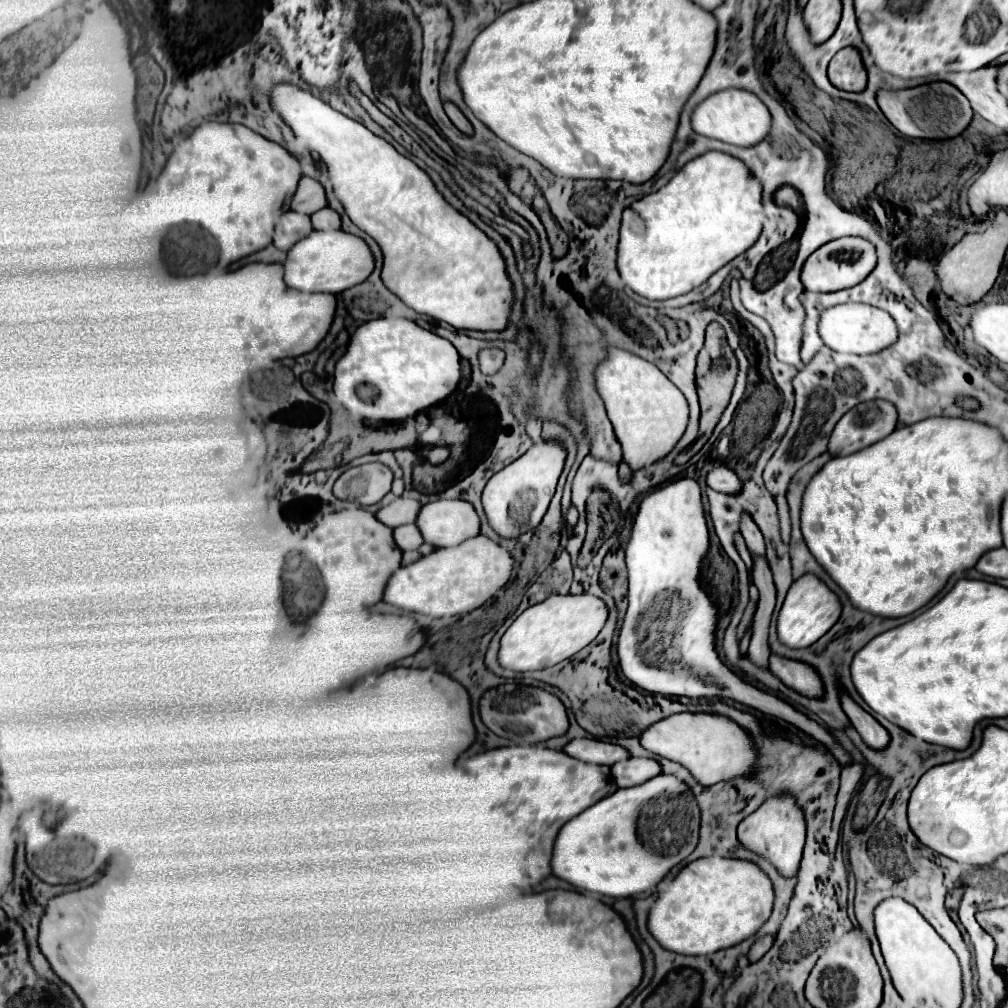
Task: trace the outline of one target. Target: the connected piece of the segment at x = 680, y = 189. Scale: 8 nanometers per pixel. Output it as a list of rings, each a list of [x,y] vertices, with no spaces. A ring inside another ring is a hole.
[[[706,152],[686,162],[660,190],[622,212],[616,270],[624,284],[648,300],[668,300],[700,286],[760,236],[762,186],[740,160]]]

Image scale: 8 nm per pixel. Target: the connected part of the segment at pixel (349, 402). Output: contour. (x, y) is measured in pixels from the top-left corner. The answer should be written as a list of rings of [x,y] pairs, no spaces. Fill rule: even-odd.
[[[376,318],[356,328],[356,332],[350,336],[346,344],[346,352],[336,362],[334,368],[334,396],[340,406],[344,406],[350,414],[360,416],[366,424],[372,424],[376,420],[404,420],[410,418],[440,400],[444,400],[450,392],[456,390],[460,382],[460,356],[456,348],[436,336],[430,330],[420,328],[418,324],[406,320],[406,318]],[[370,384],[378,390],[378,396],[372,402],[366,402],[358,396],[358,386]]]

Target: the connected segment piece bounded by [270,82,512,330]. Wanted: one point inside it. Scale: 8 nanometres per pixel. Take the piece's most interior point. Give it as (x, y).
(436, 261)

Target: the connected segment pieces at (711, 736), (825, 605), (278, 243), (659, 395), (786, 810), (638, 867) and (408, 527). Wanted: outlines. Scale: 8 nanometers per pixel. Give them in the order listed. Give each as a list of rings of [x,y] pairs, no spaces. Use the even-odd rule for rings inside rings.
[[[674,714],[646,728],[640,734],[640,744],[652,754],[668,758],[684,766],[702,786],[712,786],[732,776],[744,776],[756,758],[748,734],[728,718],[714,714]]]
[[[808,574],[804,578],[796,580],[786,594],[786,600],[784,600],[782,610],[778,612],[778,620],[776,620],[778,640],[788,648],[808,648],[820,636],[824,636],[824,632],[828,632],[828,628],[832,628],[832,624],[838,620],[838,616],[840,616],[840,602],[838,602],[836,594],[830,592],[816,576]]]
[[[284,212],[276,220],[272,244],[278,250],[288,250],[292,244],[296,244],[296,240],[302,240],[304,236],[308,236],[310,230],[312,230],[312,226],[310,226],[310,220],[308,220],[306,214]]]
[[[608,346],[606,358],[594,368],[594,380],[621,444],[623,462],[630,468],[642,468],[674,448],[688,422],[688,404],[682,392],[654,364],[628,350]]]
[[[778,796],[778,798],[766,800],[762,808],[758,808],[750,818],[744,818],[738,826],[740,844],[746,850],[758,854],[760,858],[766,858],[784,878],[794,878],[798,874],[804,836],[806,836],[804,814],[800,812],[800,808],[796,808],[796,802],[792,802],[790,796]]]
[[[658,774],[640,786],[616,790],[614,794],[606,796],[598,804],[586,808],[582,814],[568,820],[556,836],[550,868],[556,878],[572,884],[580,892],[592,892],[612,898],[628,898],[648,888],[654,888],[668,874],[672,866],[684,860],[696,848],[698,828],[700,828],[700,810],[688,786],[684,786],[676,776]],[[638,818],[640,818],[640,830],[644,830],[644,840],[638,838]]]
[[[404,524],[404,526],[400,526],[400,528],[394,528],[394,530],[392,530],[392,536],[394,536],[396,546],[398,546],[402,552],[406,552],[406,550],[418,550],[420,544],[424,542],[422,536],[420,536],[420,532],[416,532],[414,524]]]

